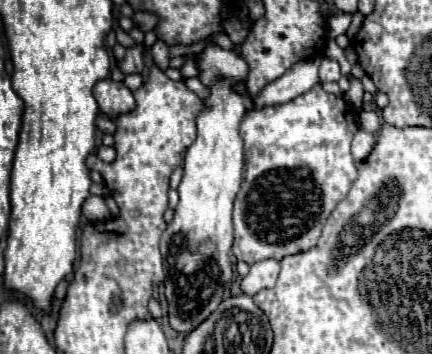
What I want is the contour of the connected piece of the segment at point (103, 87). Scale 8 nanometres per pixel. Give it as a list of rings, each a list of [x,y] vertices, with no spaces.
[[[110,78],[100,80],[94,86],[94,98],[100,104],[100,112],[110,118],[118,118],[120,114],[130,112],[134,108],[134,96],[124,86],[124,82],[114,82]]]

